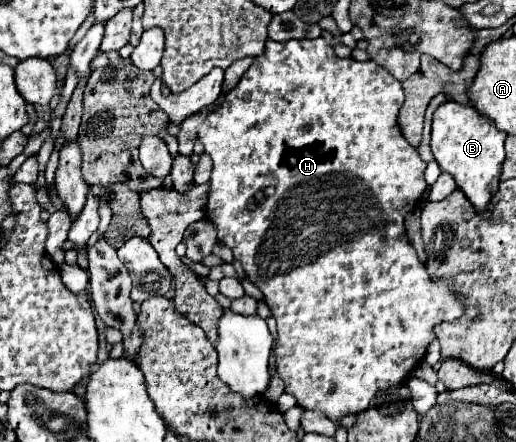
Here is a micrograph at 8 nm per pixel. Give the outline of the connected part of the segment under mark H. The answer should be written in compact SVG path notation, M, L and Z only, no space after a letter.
M268 39L266 51L256 57L250 69L242 75L238 85L226 95L220 109L212 111L198 129L198 137L204 143L204 153L214 161L212 169L212 189L208 197L206 215L218 231L218 241L228 245L234 257L242 263L248 279L264 293L276 323L278 323L278 341L276 341L276 371L278 377L286 383L286 393L298 399L298 405L310 411L322 411L330 421L338 423L344 415L356 415L364 411L370 399L378 389L388 389L406 381L412 369L422 361L426 347L436 339L434 325L458 319L464 313L464 301L454 289L454 283L440 281L436 283L434 275L418 261L414 247L408 243L404 231L404 215L410 213L418 199L424 195L428 183L424 181L426 163L420 159L418 151L404 139L398 127L398 111L404 103L402 83L396 81L382 65L374 61L356 61L340 59L332 47L322 39L292 39L278 43Z

